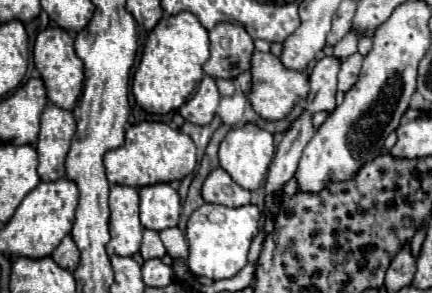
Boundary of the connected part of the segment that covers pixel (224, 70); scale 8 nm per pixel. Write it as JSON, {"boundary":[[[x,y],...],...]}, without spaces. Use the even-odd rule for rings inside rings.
{"boundary":[[[217,24],[213,30],[209,30],[211,38],[211,58],[205,62],[203,70],[205,74],[213,78],[225,78],[233,80],[241,72],[249,70],[249,60],[253,54],[253,38],[247,34],[243,26],[237,24]],[[227,38],[229,46],[223,46],[223,40]]]}

